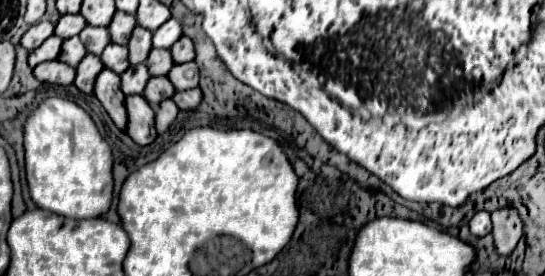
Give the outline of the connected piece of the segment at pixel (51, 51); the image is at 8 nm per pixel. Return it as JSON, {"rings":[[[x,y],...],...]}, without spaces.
{"rings":[[[58,36],[46,38],[36,50],[30,52],[30,56],[28,56],[30,68],[34,68],[36,64],[46,62],[46,60],[56,60],[58,58],[58,52],[60,52],[60,44],[62,44],[62,38],[58,38]]]}

